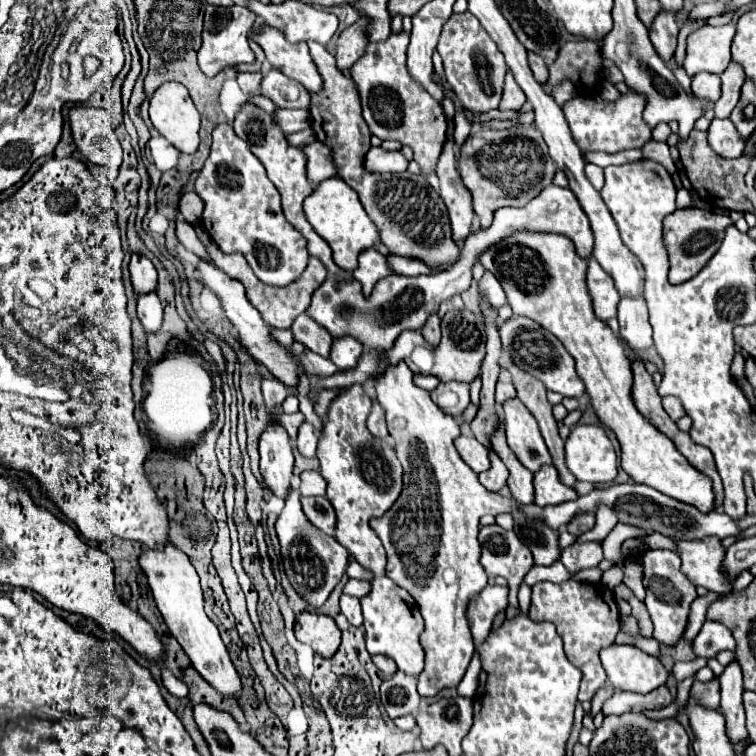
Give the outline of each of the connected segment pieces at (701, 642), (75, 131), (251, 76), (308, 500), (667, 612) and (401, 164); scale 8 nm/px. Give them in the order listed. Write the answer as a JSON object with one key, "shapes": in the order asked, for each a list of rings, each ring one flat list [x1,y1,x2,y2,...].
{"shapes":[[[706,621,692,647,698,657,716,657,720,651,734,651,736,641,728,627,716,621]],[[66,103,62,108,62,115,64,120,64,125,62,128,62,132,64,133,64,127,66,127,66,123,68,123,68,127,72,125,72,133,70,127,70,135,74,137,74,143,76,143,76,147,78,147,78,151,90,161,90,163,94,163,94,165,100,165,100,167,110,167,110,169,118,169,120,167,120,163,122,163,122,147,120,147,120,141,118,141,118,137,116,137,116,133,114,133,114,129,112,129,112,115,110,115,110,111,106,111,106,109,92,109,92,107,74,107,76,103]],[[238,73,238,83,244,93,254,93,260,87,262,73]],[[302,497,302,509,312,525,328,535,334,535,336,513,326,497]],[[648,549,640,557,644,565,644,589,646,589,646,607,654,623,654,639,664,645,676,645,688,625,688,613,692,601,698,597,694,583,680,571,680,557,668,549]],[[372,147,364,163,374,173,402,173,408,169,408,160,399,151,386,151,382,147]]]}

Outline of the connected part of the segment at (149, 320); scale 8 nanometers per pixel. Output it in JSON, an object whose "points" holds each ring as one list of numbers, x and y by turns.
{"points":[[156,289,138,295,138,319,142,321,148,333,156,331,162,325,162,315,164,315,164,307]]}

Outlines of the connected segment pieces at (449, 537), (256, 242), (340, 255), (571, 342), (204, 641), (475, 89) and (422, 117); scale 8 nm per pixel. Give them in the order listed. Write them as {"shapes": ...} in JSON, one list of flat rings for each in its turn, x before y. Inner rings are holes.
{"shapes":[[[398,363,374,381,376,399,386,411,388,431,396,441,396,455,404,467,404,491,390,511,386,511,380,519,372,519,372,529,382,539,382,545,388,553,386,575,414,597,424,617,424,631,420,633,420,643,426,653,426,667,418,677,418,693,422,697,434,697,442,689,458,687,474,655,474,643,466,619,466,605,486,585,486,573,480,565,480,545,476,539,480,531,480,517,512,513,516,525,522,525,522,543,526,543,532,551,536,565,556,563,560,559,562,549,558,545,560,533,556,529,550,529,542,521,526,519,516,499,504,499,498,493,486,493,486,489,482,489,478,475,462,461,454,447,454,439,460,435,460,425,454,421,454,417,442,413,440,407,430,399,430,393,418,389,412,377,414,373,410,371,410,367]],[[220,123,214,129,210,157,206,159,198,179,194,181,194,193,204,201,202,225,224,253,242,253,260,281,264,281,268,285,278,285,278,287,288,285,290,281,300,277,308,264,309,253,306,239,300,231,296,231,286,221,286,217,280,209,280,193,274,187,274,183,268,179,264,165,252,155,246,141,242,141,232,131,234,129,230,123]],[[326,179,306,201,304,213,314,227,314,231,324,237,334,253,334,263,344,271,354,271,358,267,358,253,362,249,380,243,380,233,374,221,366,215,356,191,342,179]],[[514,231,506,239,488,247,480,255,480,263,500,281,514,315,540,323,544,329,554,333,576,359,576,371,586,385,592,407,600,421,616,433,622,447,620,465,634,483,654,487,676,501,694,505,702,513,710,513,714,509,712,479,694,469,686,457,678,453,674,443,650,425,650,421,646,421,630,401,630,361,624,353,622,341,592,311,592,301,586,289,588,261,578,257,574,243,566,235]],[[172,543,166,549,146,549,140,557,140,565,148,577,156,605,168,625,172,637,182,645,184,653,190,657,194,669,226,699,240,699,242,683,236,667,230,661,226,645,222,643,218,627,204,613,204,599,198,575,190,559,176,549]],[[454,13,444,23,436,49,444,61,448,83,452,85,454,93,458,95,458,99,466,109,484,113,498,107,508,65,498,45,492,41,492,37,484,31,480,21,472,13,460,13,460,15]],[[406,31,390,33,386,41,366,45,366,53,350,67,350,77,358,89,362,101,362,115,372,135,400,141,412,147,414,161,422,167,422,173,434,173,442,145,446,141,446,117,442,105,426,93,426,89,410,77,406,67,406,47,410,35]]]}

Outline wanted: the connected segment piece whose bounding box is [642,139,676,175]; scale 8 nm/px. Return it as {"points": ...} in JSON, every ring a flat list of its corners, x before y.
{"points":[[650,139,650,141,642,147,642,153,644,153,644,157,646,157,646,159,652,159,652,161,656,161,656,163,664,165,664,167,666,167,666,171,668,171,670,175,674,175,674,173,676,173,676,167,674,167,672,157,670,157,670,149,668,149,668,145,666,145,666,143,658,143,658,141]]}

